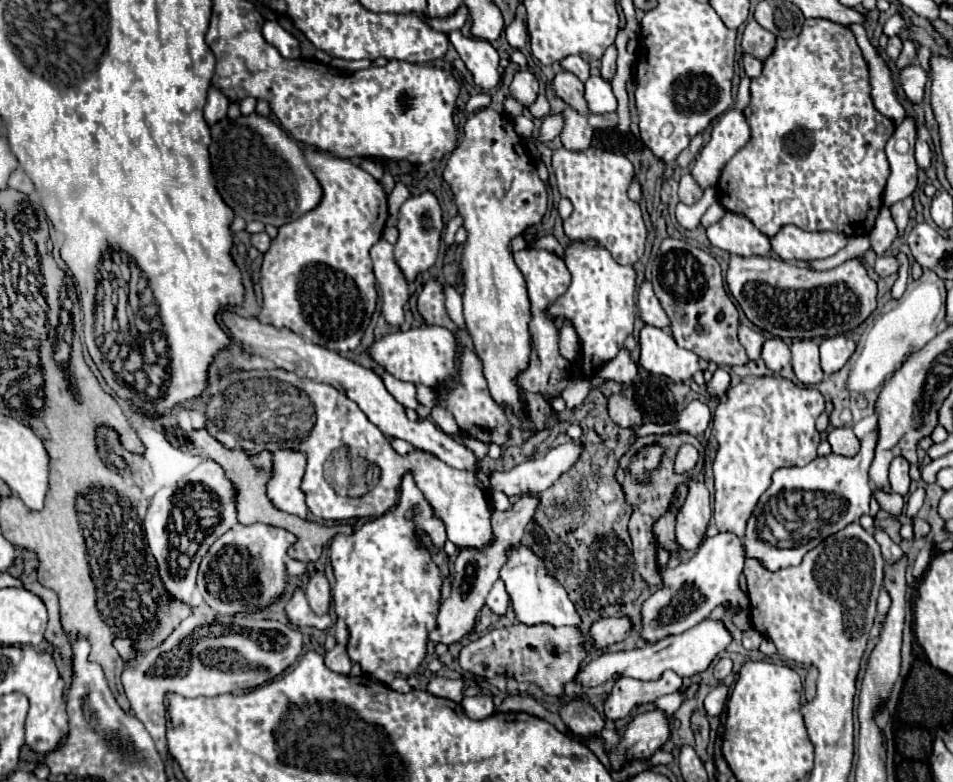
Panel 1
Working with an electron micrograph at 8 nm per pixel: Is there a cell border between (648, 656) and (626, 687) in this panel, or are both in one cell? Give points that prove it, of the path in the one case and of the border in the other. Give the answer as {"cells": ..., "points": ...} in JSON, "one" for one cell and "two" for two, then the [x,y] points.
{"cells":"two","points":[[617,679],[627,677],[647,682],[658,681],[666,671],[674,671],[674,673],[684,678]]}

